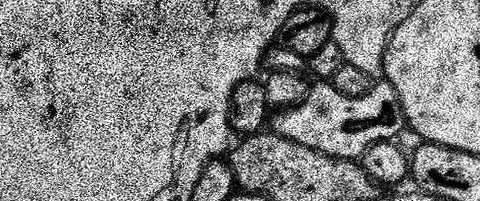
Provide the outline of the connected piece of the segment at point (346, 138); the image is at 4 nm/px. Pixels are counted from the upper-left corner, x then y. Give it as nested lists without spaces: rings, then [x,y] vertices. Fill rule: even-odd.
[[[387,80],[374,84],[373,90],[363,95],[363,99],[350,99],[348,95],[335,91],[331,83],[317,83],[310,88],[303,103],[290,109],[280,110],[272,118],[271,129],[283,139],[291,139],[291,143],[303,143],[303,147],[311,147],[311,151],[326,153],[344,161],[357,161],[365,154],[367,147],[384,141],[397,141],[400,133],[406,132],[407,122],[403,107],[399,103],[399,95]]]

